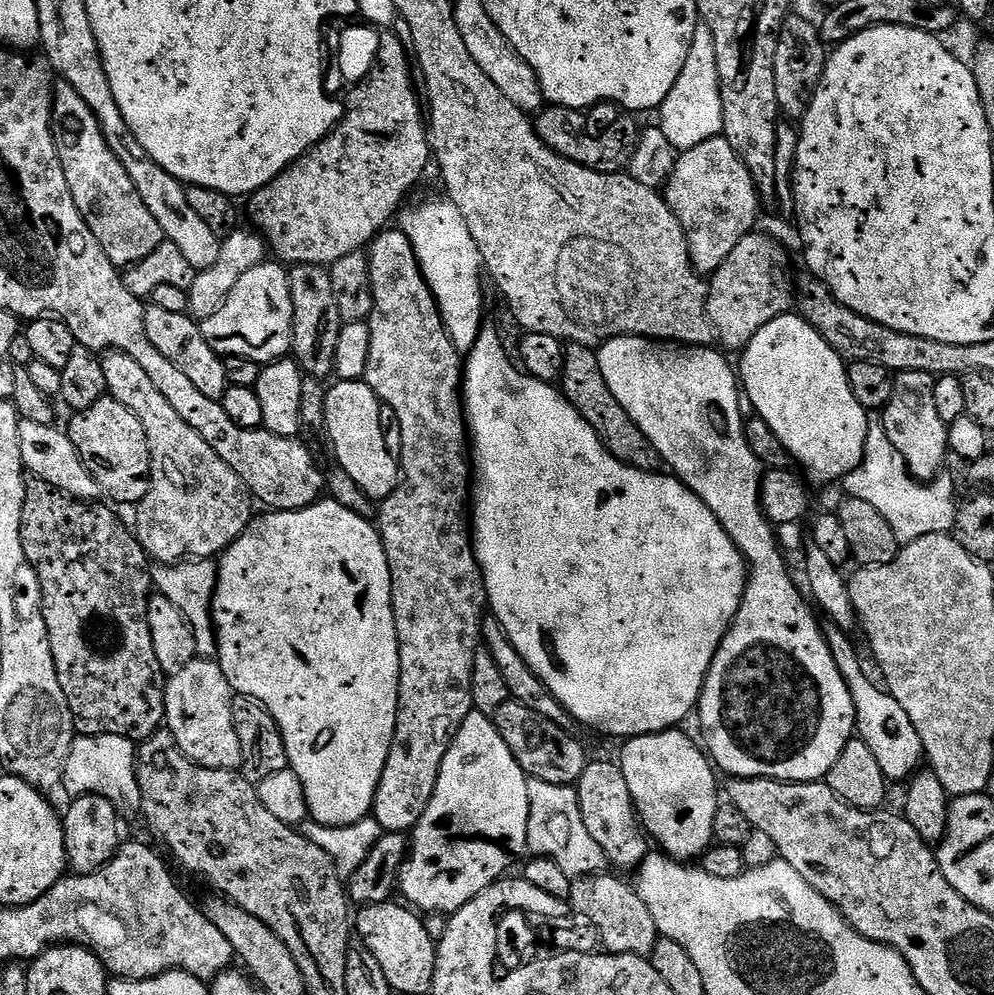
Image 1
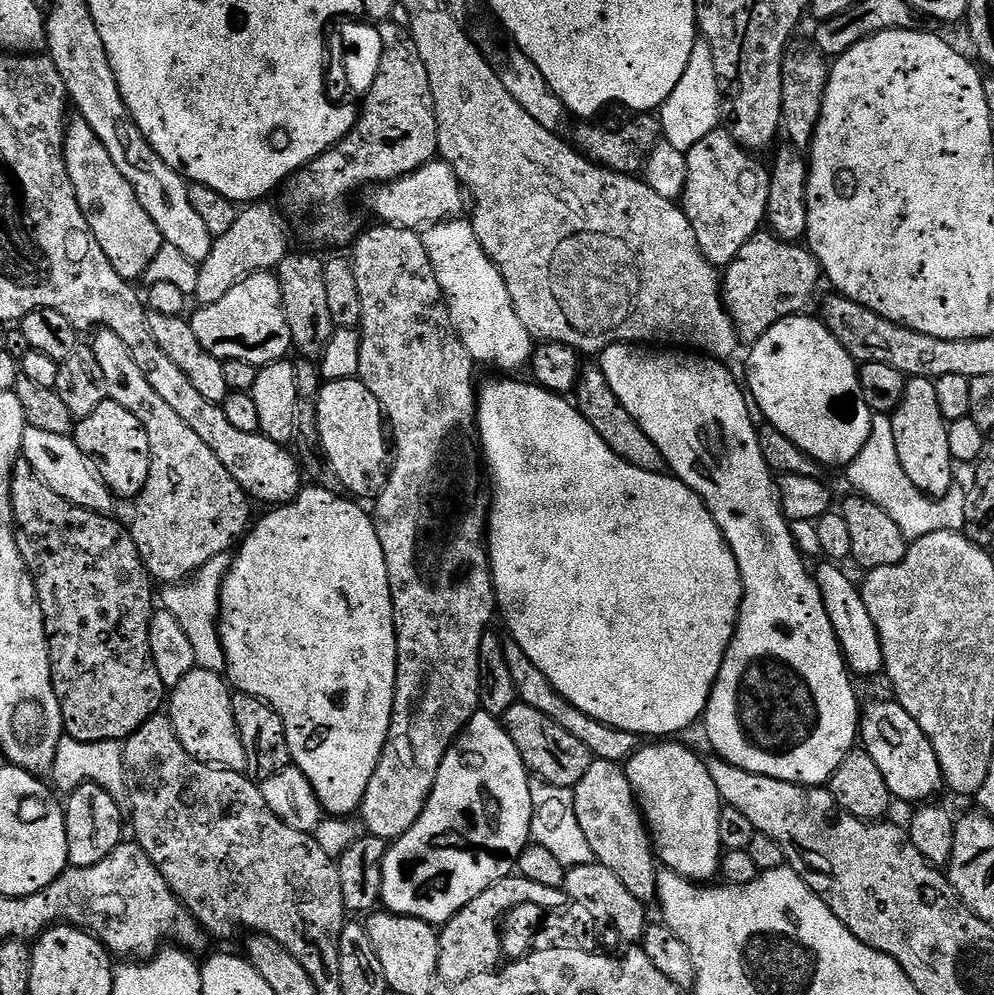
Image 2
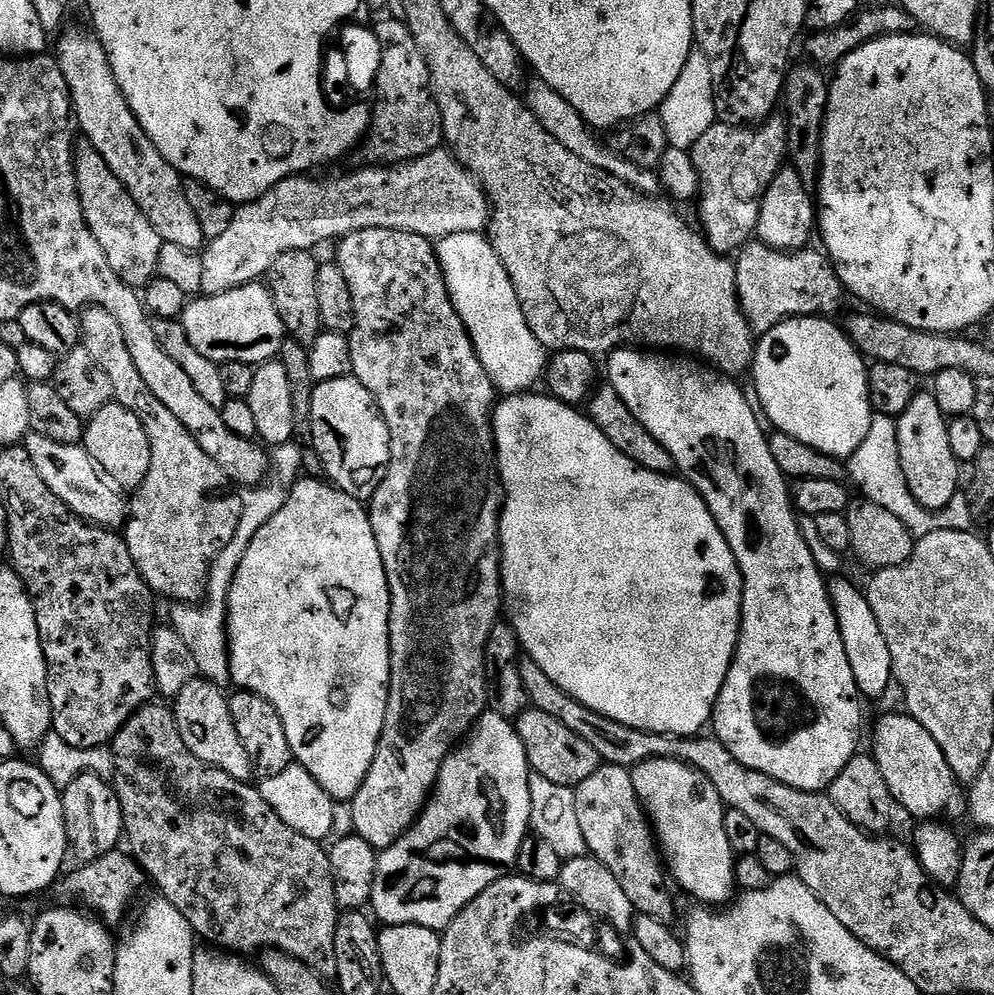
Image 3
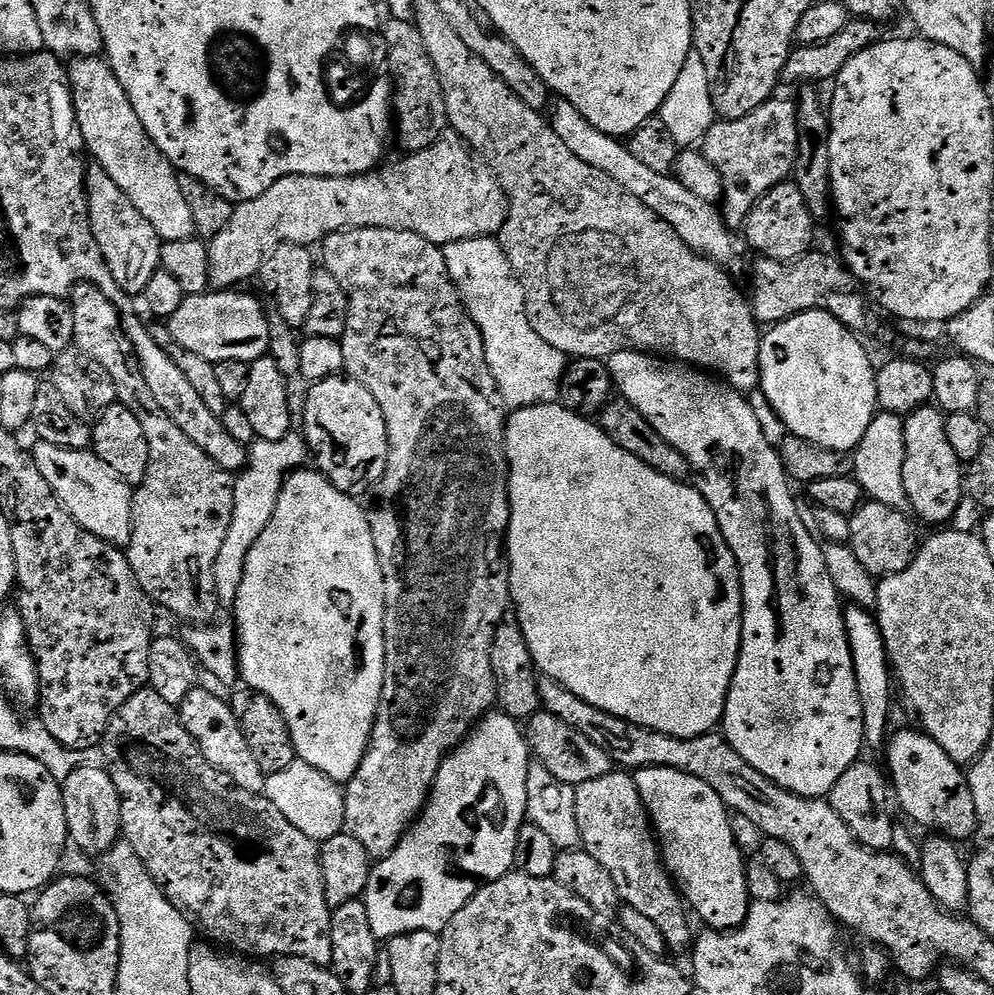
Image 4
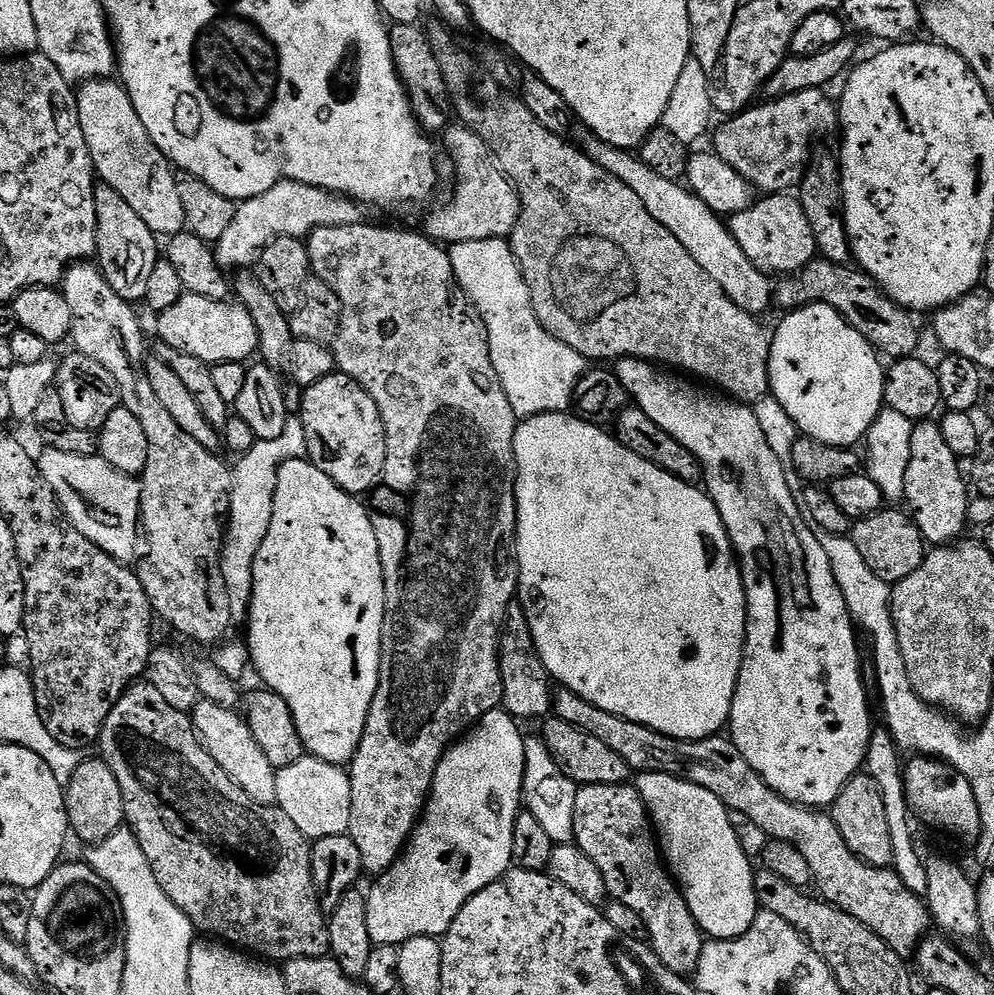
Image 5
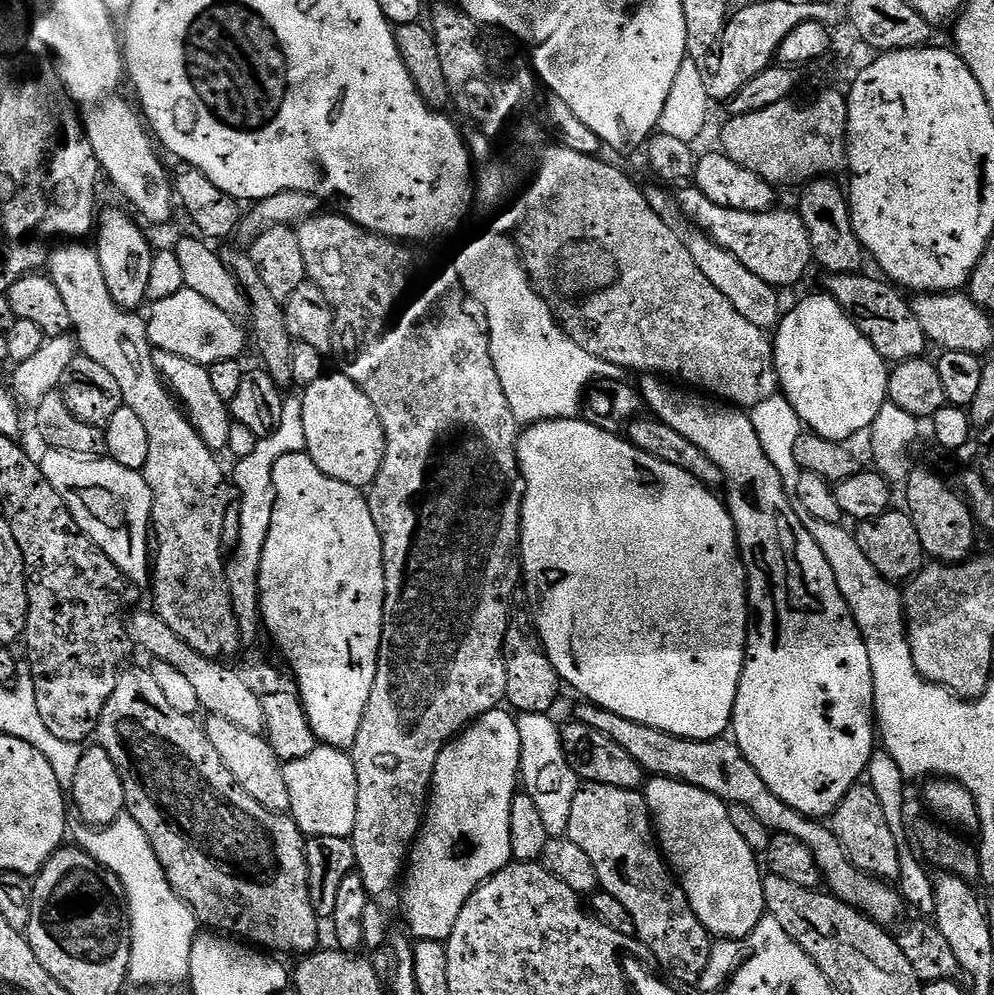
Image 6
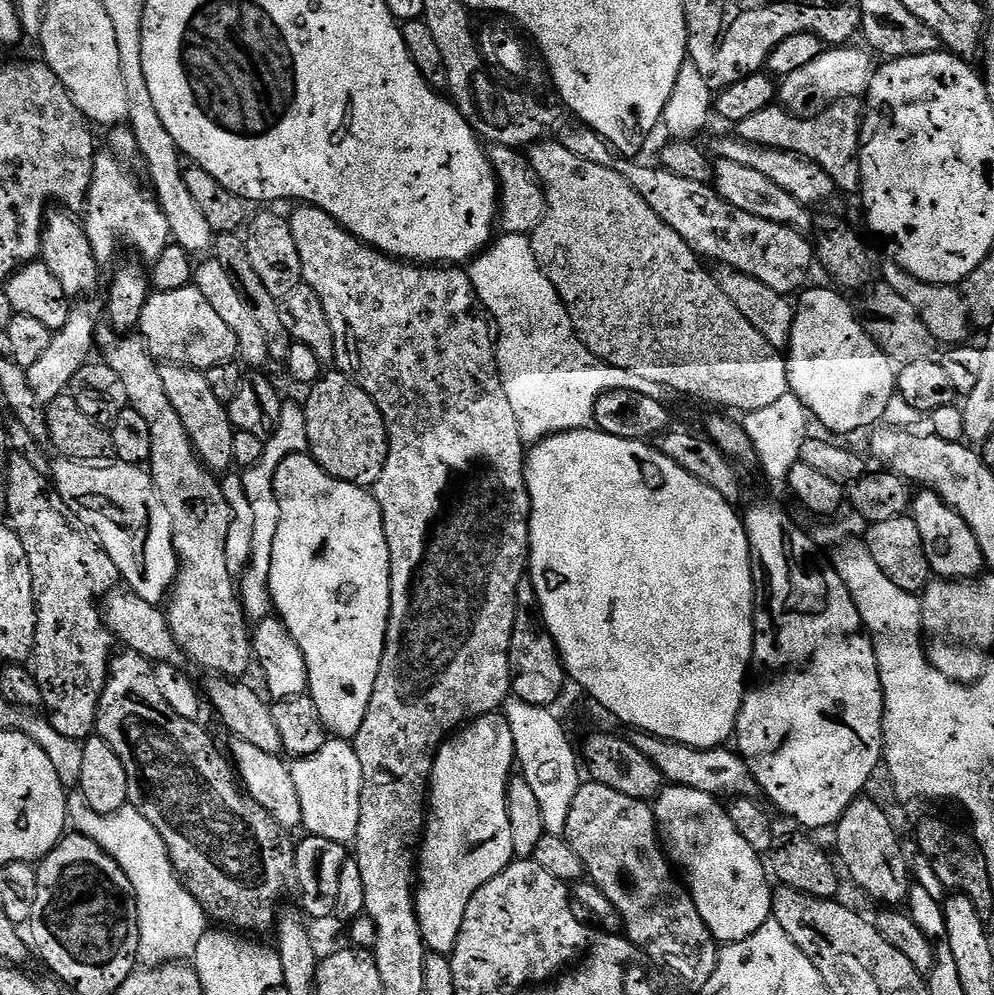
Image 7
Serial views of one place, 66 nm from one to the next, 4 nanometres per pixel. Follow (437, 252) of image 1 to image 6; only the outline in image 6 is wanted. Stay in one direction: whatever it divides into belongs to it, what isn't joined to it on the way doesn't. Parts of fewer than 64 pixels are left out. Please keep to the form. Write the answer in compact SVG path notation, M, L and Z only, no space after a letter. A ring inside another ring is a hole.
M491 230L485 232L485 236L480 236L477 240L470 241L457 254L456 260L454 259L454 267L460 272L464 289L480 303L488 319L488 341L490 342L490 354L494 358L494 370L498 370L498 382L502 382L502 390L506 390L506 402L510 402L510 410L514 414L517 425L527 426L530 424L541 424L543 420L570 420L579 417L582 412L585 392L588 391L593 381L605 375L606 365L604 361L596 360L594 354L586 354L586 350L582 350L582 346L578 346L578 342L574 342L574 338L570 338L564 333L564 329L560 327L556 316L552 313L552 307L540 297L535 284L528 279L528 272L524 269L521 261L517 241L508 234L497 234Z

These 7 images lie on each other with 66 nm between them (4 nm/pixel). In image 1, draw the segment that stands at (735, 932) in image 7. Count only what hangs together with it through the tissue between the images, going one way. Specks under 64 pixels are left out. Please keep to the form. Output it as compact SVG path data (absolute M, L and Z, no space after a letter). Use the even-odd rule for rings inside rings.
M684 730L651 732L625 739L618 763L622 774L626 774L626 786L630 786L645 833L655 843L657 840L672 859L692 862L695 856L703 857L714 844L717 773L705 749L680 731Z

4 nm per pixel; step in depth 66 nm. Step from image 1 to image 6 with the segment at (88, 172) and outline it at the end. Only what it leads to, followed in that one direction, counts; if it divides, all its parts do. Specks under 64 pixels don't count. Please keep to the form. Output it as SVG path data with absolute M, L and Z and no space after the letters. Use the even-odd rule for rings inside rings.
M108 208L99 213L94 247L98 262L102 262L102 274L106 274L106 287L110 289L110 298L114 298L120 308L140 310L148 300L147 286L154 255L154 248L148 245L143 230L122 209Z

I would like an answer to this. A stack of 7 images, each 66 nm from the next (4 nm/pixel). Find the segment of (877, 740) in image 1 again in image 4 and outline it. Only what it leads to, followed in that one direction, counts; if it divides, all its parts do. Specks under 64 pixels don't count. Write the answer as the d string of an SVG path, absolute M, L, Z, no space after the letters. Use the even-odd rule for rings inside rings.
M913 728L893 731L886 745L886 772L895 803L898 808L900 803L901 810L914 823L929 828L929 833L965 842L978 832L974 794L968 785L965 769L956 764L954 758L950 758L950 754L946 754L946 750L942 750L942 746L938 746L938 742L934 742L927 732Z

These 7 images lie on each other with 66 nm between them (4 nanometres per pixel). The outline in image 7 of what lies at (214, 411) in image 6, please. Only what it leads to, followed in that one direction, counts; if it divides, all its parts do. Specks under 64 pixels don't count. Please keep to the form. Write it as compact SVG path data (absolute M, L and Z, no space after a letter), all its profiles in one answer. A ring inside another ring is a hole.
M160 364L162 386L174 410L178 410L178 418L182 418L182 426L186 426L186 434L194 446L197 456L213 474L224 474L234 464L234 434L236 429L228 417L225 404L218 402L218 397L210 391L204 372L198 368L188 368L184 364Z

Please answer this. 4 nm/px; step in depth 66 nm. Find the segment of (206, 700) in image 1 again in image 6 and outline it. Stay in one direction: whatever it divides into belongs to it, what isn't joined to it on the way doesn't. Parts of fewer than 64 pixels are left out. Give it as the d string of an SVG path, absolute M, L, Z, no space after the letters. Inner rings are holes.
M208 716L203 721L203 726L206 738L210 738L214 750L218 750L226 770L234 774L238 786L242 786L242 790L246 790L246 794L250 794L250 798L254 798L254 802L258 802L266 810L287 813L290 809L290 794L286 790L284 769L267 739L258 734L250 734L247 730L241 730L240 727L226 722L226 718L217 716Z

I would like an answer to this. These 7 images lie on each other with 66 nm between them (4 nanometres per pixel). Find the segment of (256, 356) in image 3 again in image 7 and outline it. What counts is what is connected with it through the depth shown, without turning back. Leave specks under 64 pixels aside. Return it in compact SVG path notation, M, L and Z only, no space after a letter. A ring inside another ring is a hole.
M187 286L169 292L153 291L142 310L138 332L148 345L148 353L155 356L157 361L166 364L184 364L188 368L207 370L216 364L229 363L238 352L234 330L230 330L230 326L222 322L222 317L211 308L206 298L202 298L202 294L195 286Z

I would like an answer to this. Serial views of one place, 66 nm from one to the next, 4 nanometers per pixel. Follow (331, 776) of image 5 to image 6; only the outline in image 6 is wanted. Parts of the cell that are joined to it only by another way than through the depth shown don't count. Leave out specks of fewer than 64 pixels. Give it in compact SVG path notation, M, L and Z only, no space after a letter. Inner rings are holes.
M318 746L306 758L283 765L286 790L290 794L290 815L305 837L329 836L351 837L354 818L358 814L358 774L354 774L354 762L347 751L327 746Z

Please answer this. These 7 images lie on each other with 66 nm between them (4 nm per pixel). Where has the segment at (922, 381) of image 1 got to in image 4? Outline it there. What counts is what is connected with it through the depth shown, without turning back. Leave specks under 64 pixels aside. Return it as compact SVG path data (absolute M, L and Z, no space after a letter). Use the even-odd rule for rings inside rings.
M925 406L903 417L905 430L905 465L902 466L902 481L905 482L906 496L917 521L925 520L928 524L947 525L955 517L961 497L966 492L966 468L954 454L950 441L946 439L946 416L935 406Z

